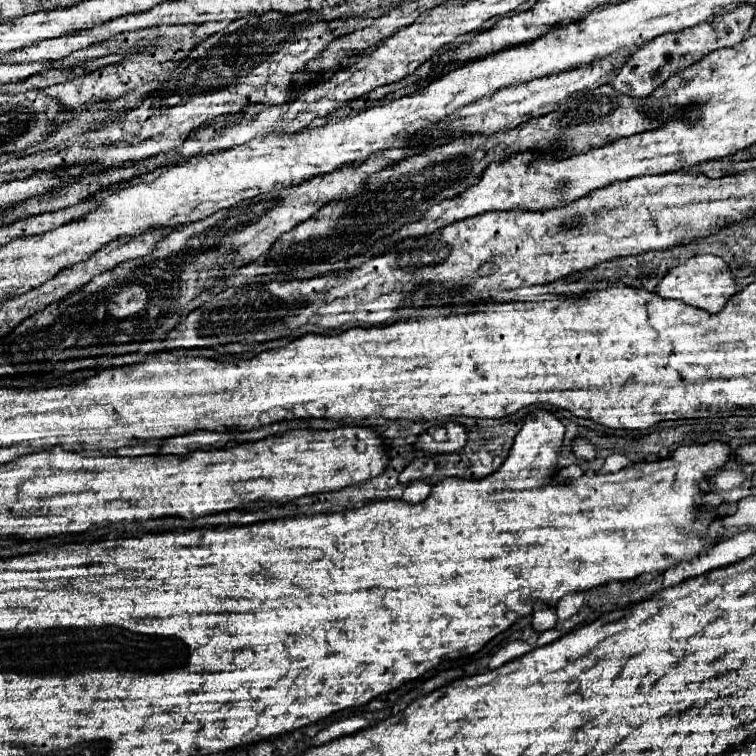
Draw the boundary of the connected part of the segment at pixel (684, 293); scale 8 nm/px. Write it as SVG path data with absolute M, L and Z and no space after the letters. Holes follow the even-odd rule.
M694 256L690 260L686 260L684 264L672 268L664 278L662 282L658 284L656 288L656 294L662 296L662 298L674 298L674 300L682 300L694 308L702 308L710 314L716 314L720 312L726 302L738 294L740 290L736 288L736 282L732 278L732 272L730 268L726 266L726 262L718 256ZM728 274L728 276L724 276ZM728 282L728 284L726 284Z

